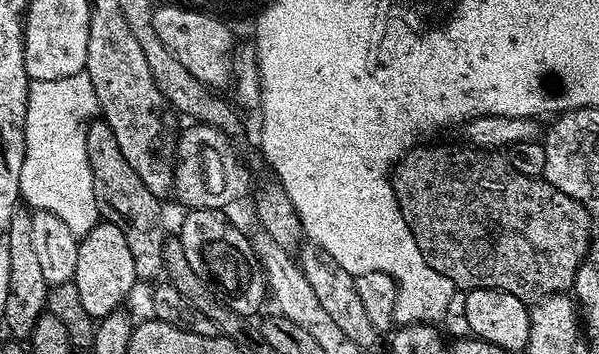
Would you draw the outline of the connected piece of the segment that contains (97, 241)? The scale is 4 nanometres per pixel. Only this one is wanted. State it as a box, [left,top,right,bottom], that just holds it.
[72,222,138,318]

